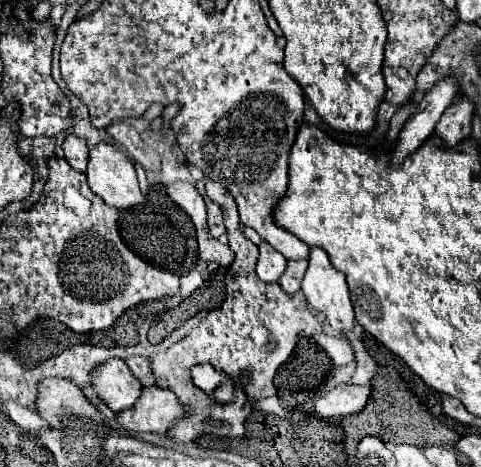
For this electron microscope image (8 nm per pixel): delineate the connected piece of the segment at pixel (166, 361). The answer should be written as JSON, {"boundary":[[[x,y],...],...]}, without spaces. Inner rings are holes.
{"boundary":[[[204,177],[204,183],[206,195],[222,207],[224,223],[230,235],[230,247],[234,249],[236,259],[228,271],[228,289],[222,307],[212,309],[208,317],[200,323],[200,327],[192,329],[182,341],[152,357],[152,371],[156,373],[158,387],[174,391],[182,403],[190,405],[190,415],[178,421],[168,431],[168,435],[176,443],[190,443],[202,433],[216,433],[220,437],[242,437],[242,431],[246,431],[246,417],[252,411],[252,403],[248,401],[243,387],[260,387],[260,397],[276,395],[274,375],[278,367],[292,355],[292,349],[298,343],[298,333],[314,335],[322,331],[318,319],[314,317],[314,313],[310,313],[308,301],[302,291],[290,295],[284,293],[284,289],[278,283],[266,285],[258,279],[258,247],[252,241],[248,241],[238,229],[240,219],[234,197],[230,197],[228,189],[222,189],[218,181],[210,181],[210,177]],[[198,363],[218,365],[228,373],[228,377],[234,379],[235,385],[239,385],[236,402],[218,403],[192,383],[190,369]]]}

